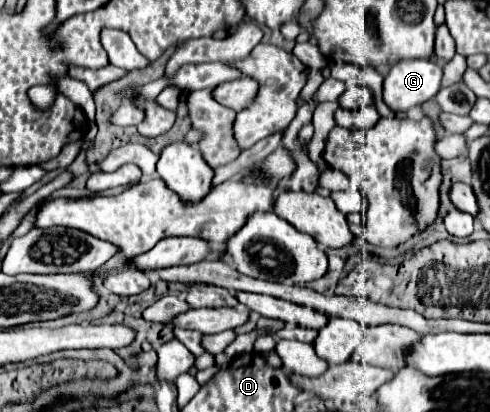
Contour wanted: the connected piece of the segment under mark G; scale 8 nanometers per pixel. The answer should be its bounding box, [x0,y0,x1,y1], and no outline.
[383,59,443,113]

